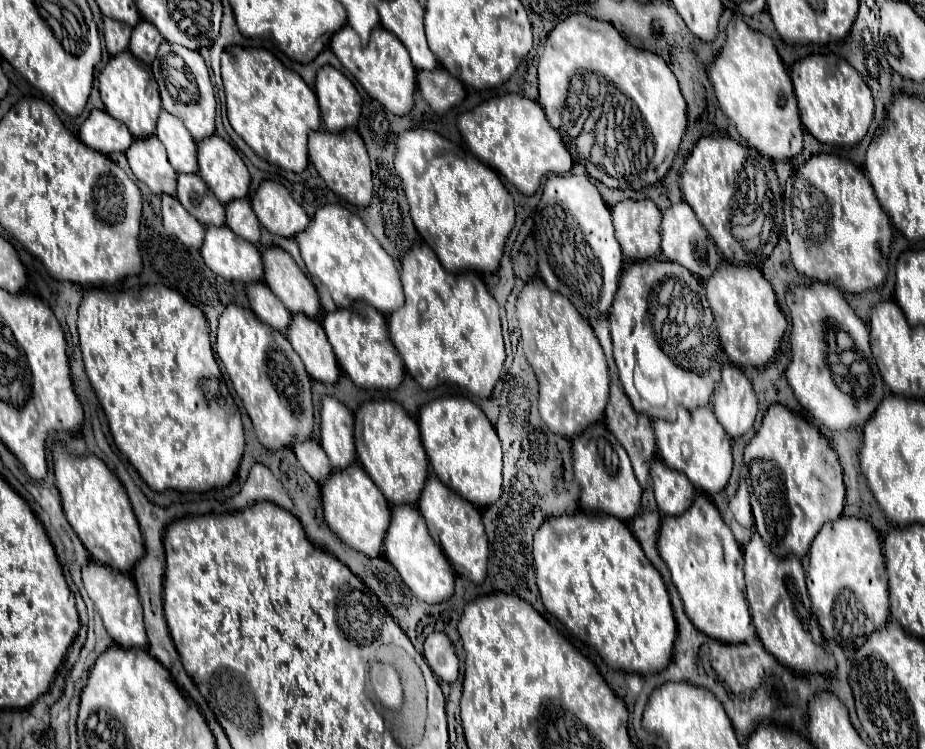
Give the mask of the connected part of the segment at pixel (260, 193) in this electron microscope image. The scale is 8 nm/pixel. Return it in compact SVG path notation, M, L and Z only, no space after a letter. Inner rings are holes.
M263 180L259 184L251 206L259 222L271 234L293 238L309 224L307 212L295 202L291 192L275 180Z

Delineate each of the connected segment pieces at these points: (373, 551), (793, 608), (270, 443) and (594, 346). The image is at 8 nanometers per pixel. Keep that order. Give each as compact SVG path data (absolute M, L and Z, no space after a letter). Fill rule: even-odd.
M349 464L343 470L333 470L321 486L321 502L327 526L353 550L367 556L379 556L383 550L383 536L389 528L389 506L385 496L375 488L375 482L359 464Z
M753 532L749 544L743 546L743 558L747 600L751 604L757 636L761 638L765 650L793 672L831 674L835 670L835 660L823 650L823 634L811 612L801 560L795 556L777 558L759 532Z
M229 304L219 316L217 356L241 396L253 420L255 434L265 448L277 450L281 446L291 446L293 438L307 440L311 436L315 418L309 374L285 334L263 324L251 310Z
M539 276L523 286L515 310L523 350L539 382L539 414L551 432L575 438L583 428L601 422L607 406L609 372L601 344L575 306L559 292L549 290Z

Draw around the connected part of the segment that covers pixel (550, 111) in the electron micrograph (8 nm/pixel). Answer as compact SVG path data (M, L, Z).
M573 14L559 22L545 40L539 58L539 100L551 126L561 134L575 162L587 160L591 178L609 188L643 188L655 184L671 168L687 128L685 100L665 60L653 52L633 48L609 22L587 14Z

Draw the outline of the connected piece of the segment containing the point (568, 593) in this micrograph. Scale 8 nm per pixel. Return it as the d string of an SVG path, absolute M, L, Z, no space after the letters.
M583 510L551 516L535 532L533 562L545 610L563 622L573 636L593 646L609 666L633 674L653 674L669 664L677 636L669 594L659 572L647 560L625 522L603 512Z

